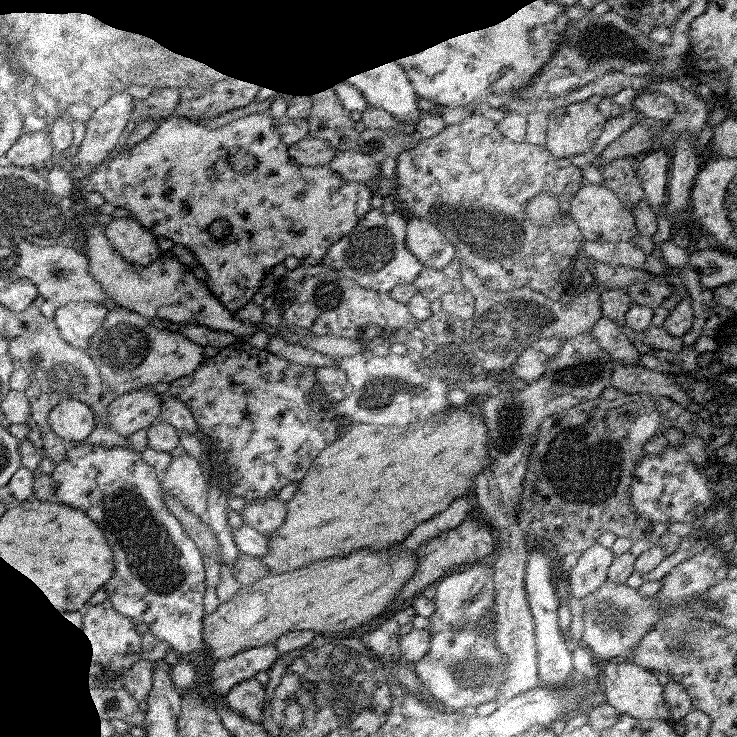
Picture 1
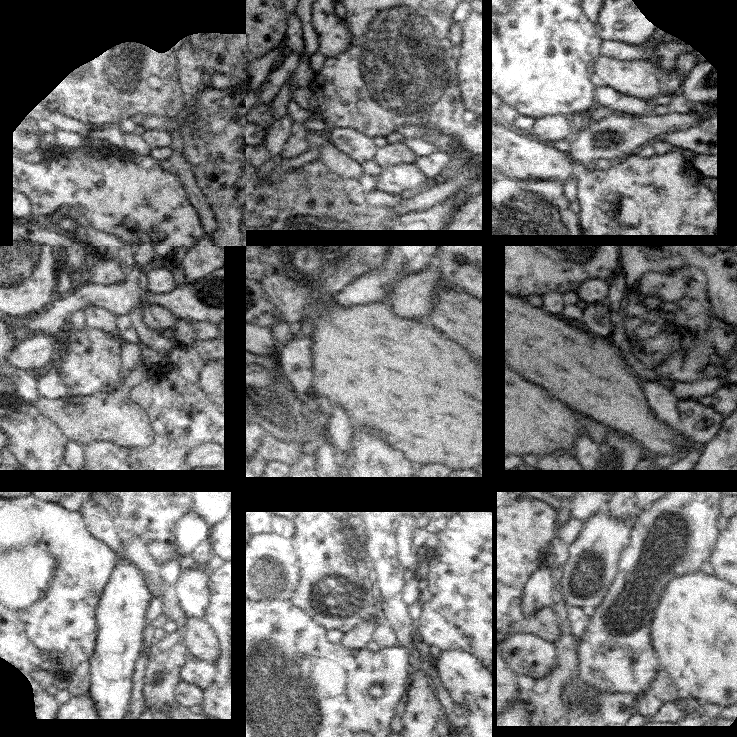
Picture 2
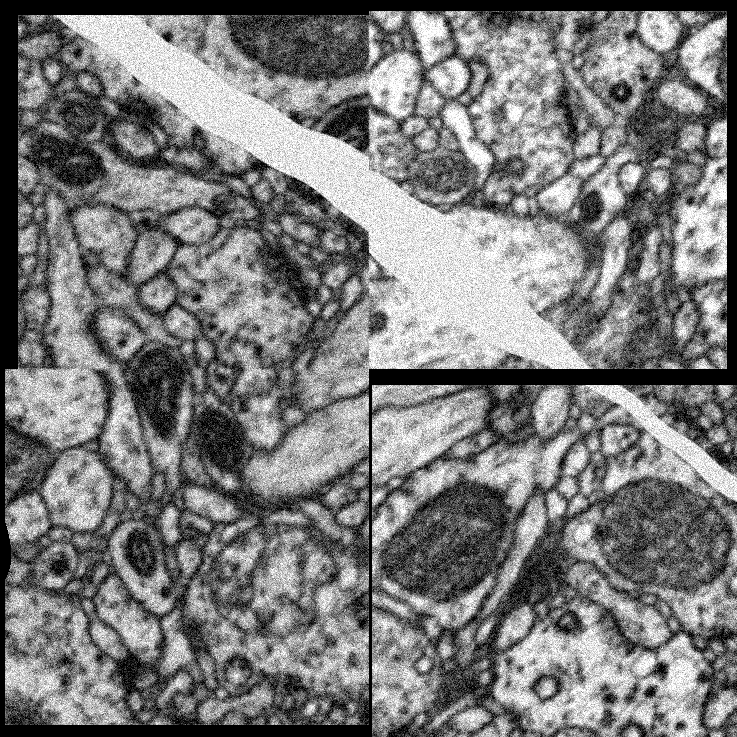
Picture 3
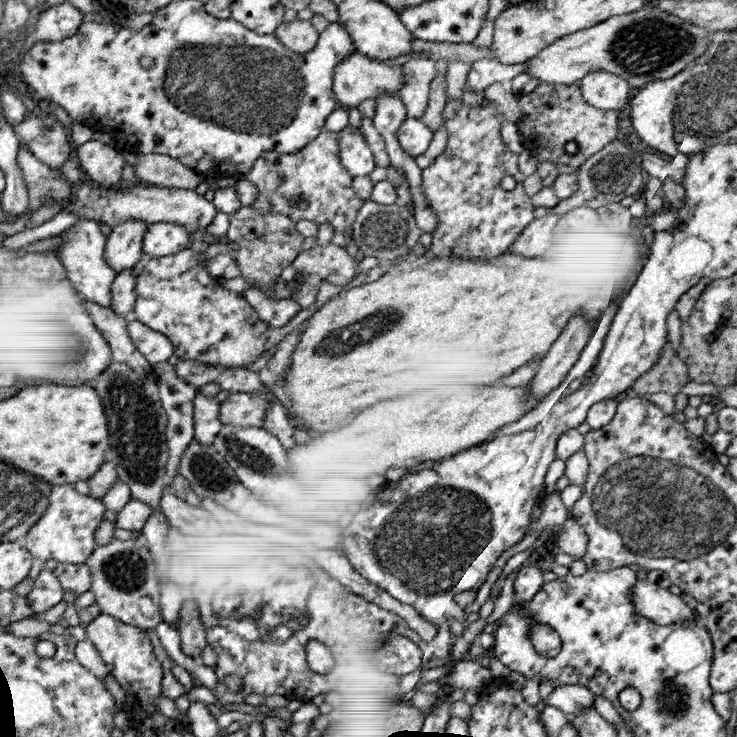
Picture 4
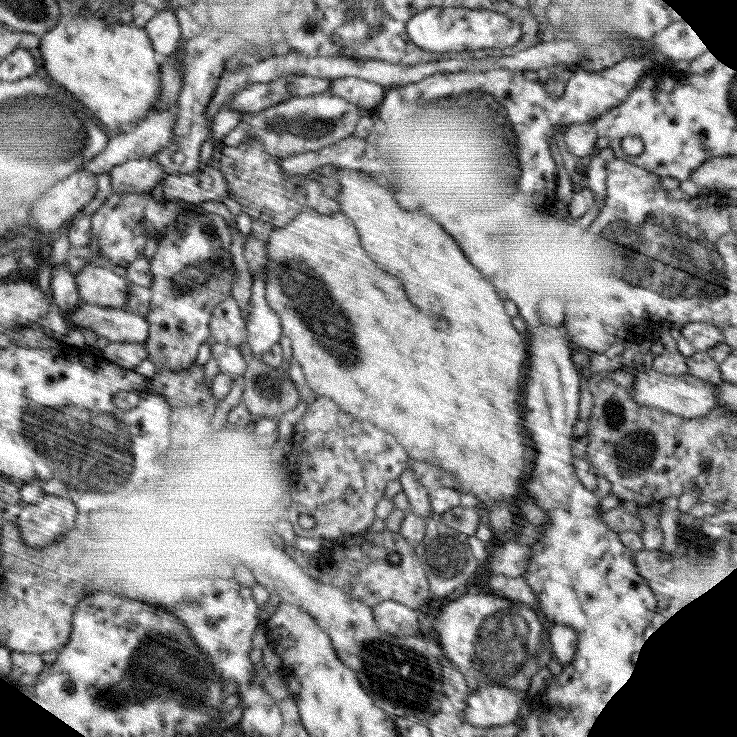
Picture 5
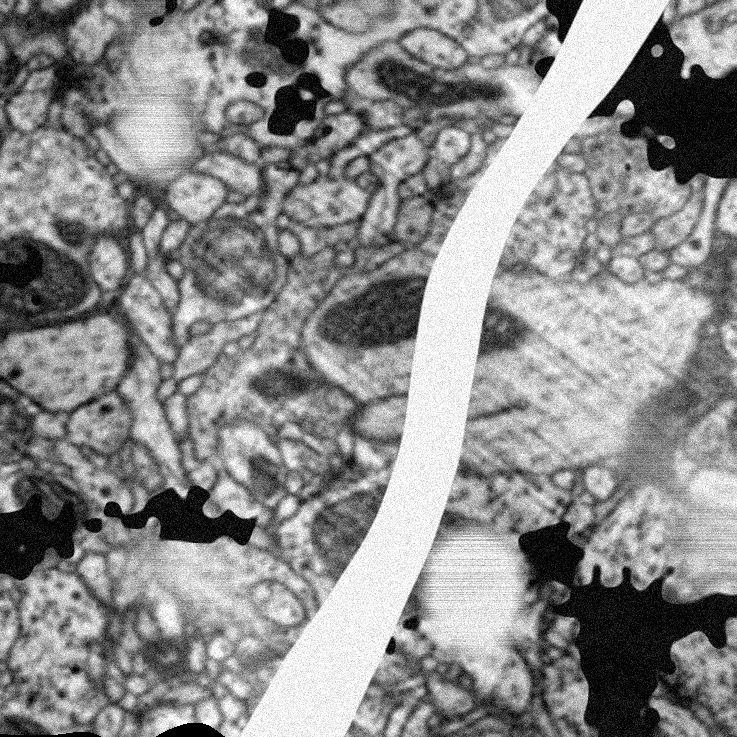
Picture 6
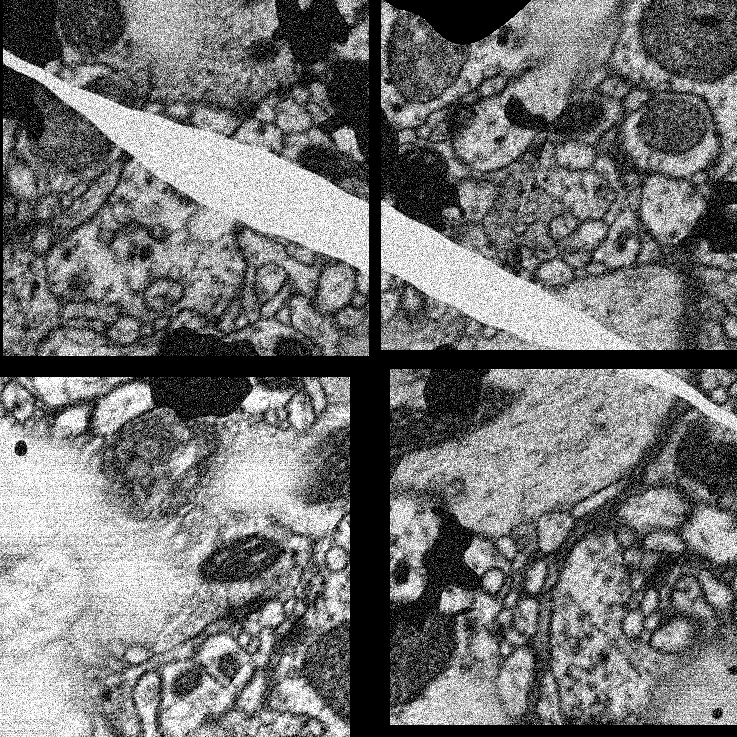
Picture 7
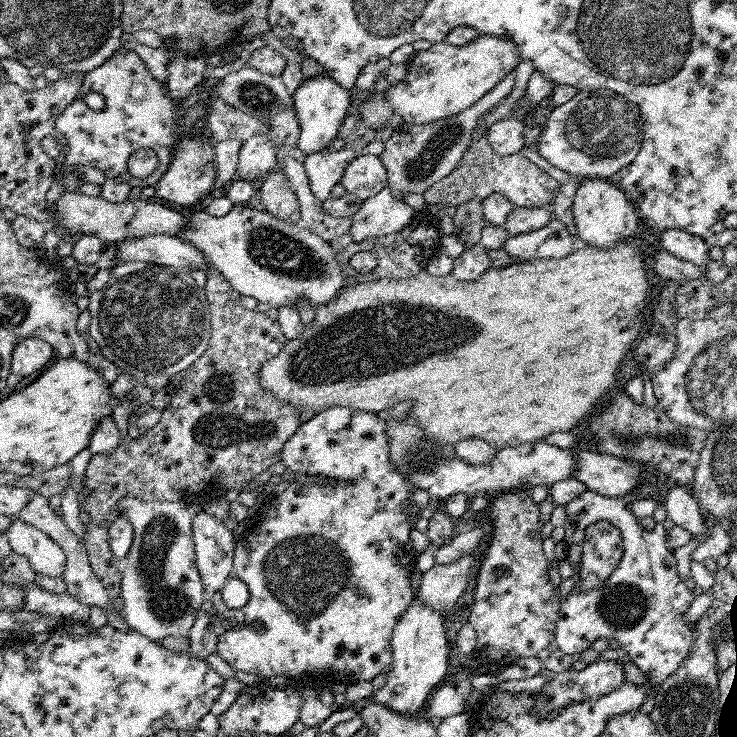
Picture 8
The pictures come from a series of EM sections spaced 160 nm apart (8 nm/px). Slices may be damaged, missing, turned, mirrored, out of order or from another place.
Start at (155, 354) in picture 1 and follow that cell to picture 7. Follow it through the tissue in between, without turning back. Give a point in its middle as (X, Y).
(112, 413)

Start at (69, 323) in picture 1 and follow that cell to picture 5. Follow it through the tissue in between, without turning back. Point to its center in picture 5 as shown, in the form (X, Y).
(67, 198)

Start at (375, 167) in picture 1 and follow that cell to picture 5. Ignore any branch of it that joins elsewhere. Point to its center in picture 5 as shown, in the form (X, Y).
(403, 676)

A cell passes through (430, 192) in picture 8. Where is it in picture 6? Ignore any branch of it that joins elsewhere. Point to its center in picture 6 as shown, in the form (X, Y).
(627, 179)

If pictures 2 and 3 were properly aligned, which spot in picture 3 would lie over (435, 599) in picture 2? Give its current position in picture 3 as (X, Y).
(262, 248)

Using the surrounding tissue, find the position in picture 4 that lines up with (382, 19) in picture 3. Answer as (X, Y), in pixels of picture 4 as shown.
(333, 76)

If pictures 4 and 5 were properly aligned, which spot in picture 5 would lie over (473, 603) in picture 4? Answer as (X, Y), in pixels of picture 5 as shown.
(539, 81)

